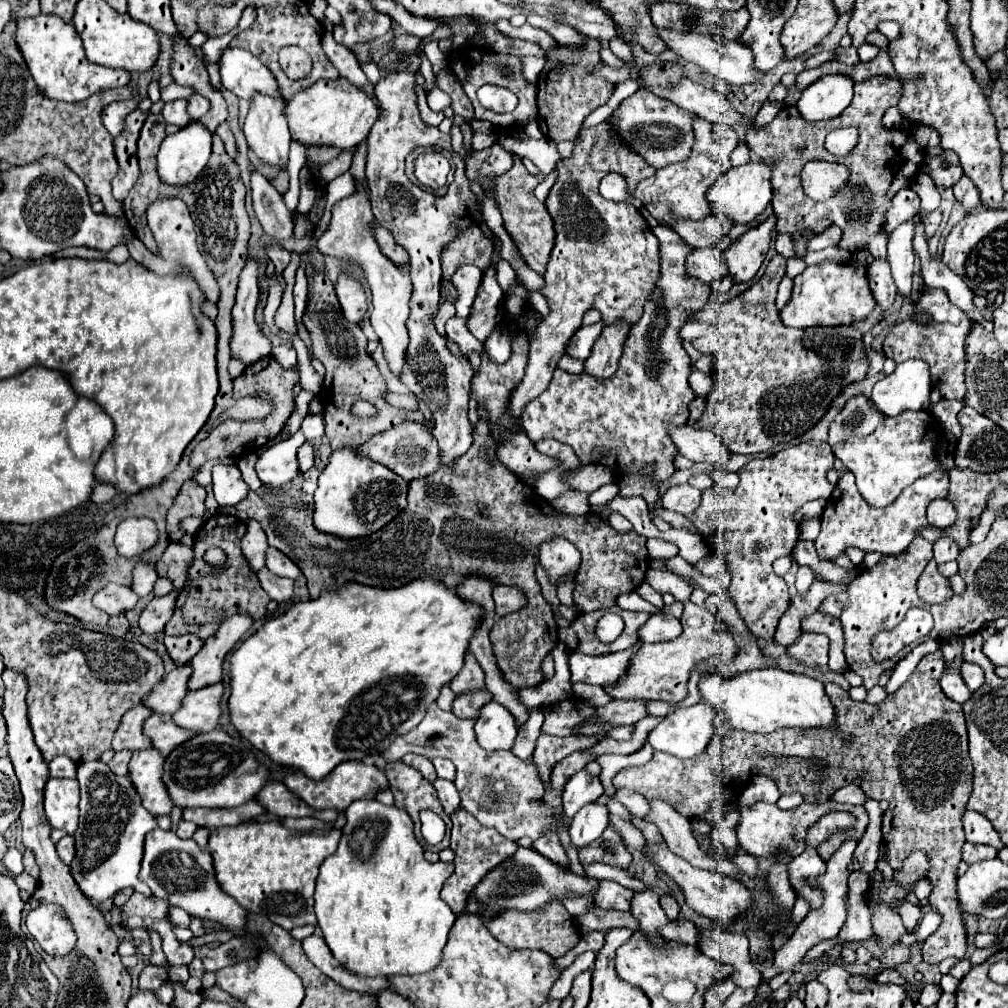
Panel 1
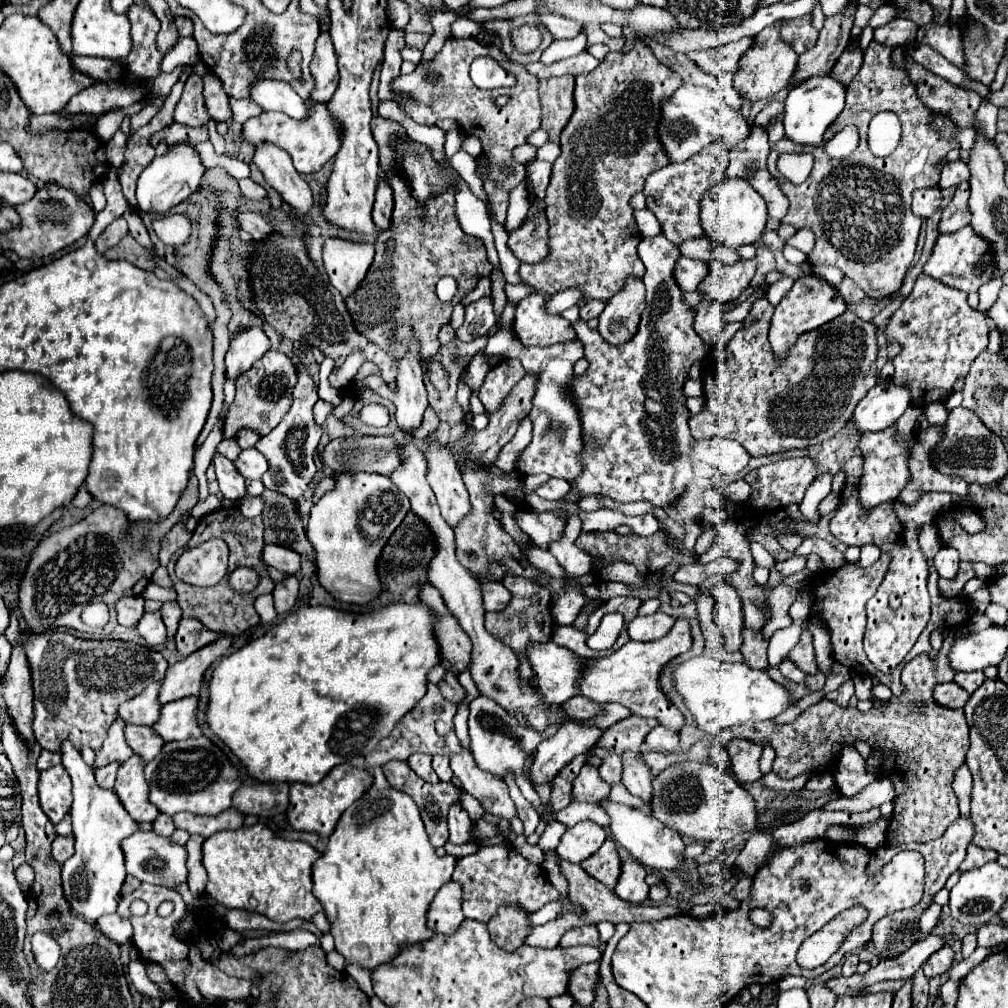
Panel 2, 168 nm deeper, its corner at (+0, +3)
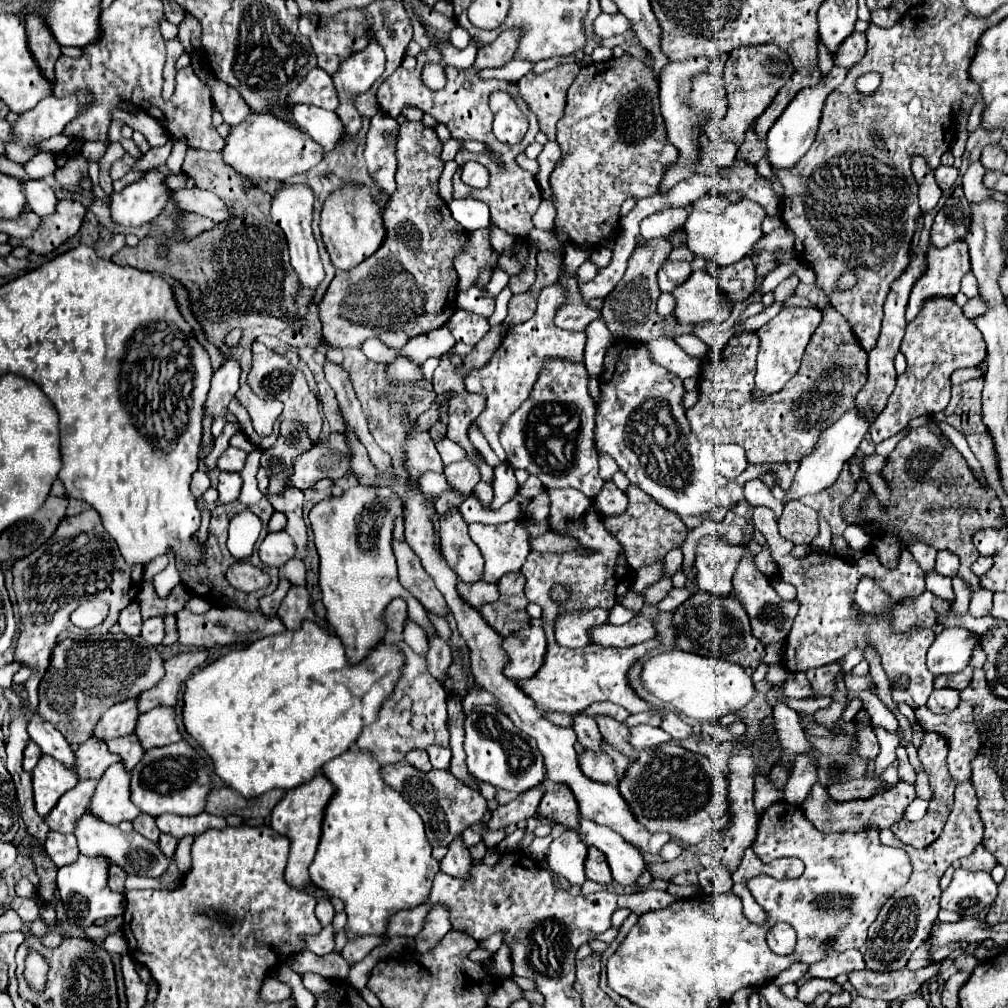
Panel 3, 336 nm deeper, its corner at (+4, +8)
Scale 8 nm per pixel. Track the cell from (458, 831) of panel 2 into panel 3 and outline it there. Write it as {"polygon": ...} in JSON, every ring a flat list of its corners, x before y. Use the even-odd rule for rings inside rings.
{"polygon":[[457,836,451,844,449,844,449,852,447,856,441,860,441,872,455,876,455,878,469,878,469,870,473,866,473,860,469,856,467,846,461,842,461,836]]}

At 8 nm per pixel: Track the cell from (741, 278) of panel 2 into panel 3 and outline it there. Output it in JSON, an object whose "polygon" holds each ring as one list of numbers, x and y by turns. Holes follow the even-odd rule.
{"polygon":[[693,270,691,276,671,292,675,298,673,316,679,324,685,326,711,320,723,322,729,318,731,304,713,282,713,276]]}

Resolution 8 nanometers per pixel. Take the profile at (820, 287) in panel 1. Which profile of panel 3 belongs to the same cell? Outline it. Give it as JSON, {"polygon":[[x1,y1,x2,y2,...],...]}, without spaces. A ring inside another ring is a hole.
{"polygon":[[783,308,773,320,769,320,765,326,757,330,759,336,759,354,757,354,757,374,755,374,755,398,771,396,775,392,781,392,781,388,797,374,797,368,801,366,801,358,805,352,805,346,815,332,815,328,821,322,821,310,819,308]]}

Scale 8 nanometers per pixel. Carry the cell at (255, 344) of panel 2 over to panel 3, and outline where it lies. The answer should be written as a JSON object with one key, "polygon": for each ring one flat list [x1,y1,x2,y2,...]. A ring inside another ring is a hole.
{"polygon":[[229,360,225,362,211,380,211,390,207,394,207,400,203,404,205,412,217,420,223,416,229,416,229,402,235,398,237,390,239,390,239,376,241,376,241,368,237,360]]}

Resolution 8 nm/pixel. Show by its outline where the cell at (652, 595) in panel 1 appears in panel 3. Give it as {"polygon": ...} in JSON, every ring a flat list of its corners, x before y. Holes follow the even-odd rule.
{"polygon":[[613,606,609,610,609,618,607,618,607,624,613,624,613,626,621,626,621,624,627,624,629,620,633,618,633,612,631,610,625,610,625,606]]}

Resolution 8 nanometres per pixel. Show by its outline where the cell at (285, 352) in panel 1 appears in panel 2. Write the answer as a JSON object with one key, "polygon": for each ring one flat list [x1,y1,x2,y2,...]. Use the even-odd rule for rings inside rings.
{"polygon":[[301,361,295,363,295,369,297,369,297,385,293,389,293,403,291,403,289,413,281,419,281,423,269,435,261,437,255,443,255,447,269,461,269,469,261,479,263,485,267,489,273,489,277,493,287,495,293,501,297,501,297,497,301,497,309,489,309,483,313,481,313,475,317,471,317,467,313,465,313,451,315,451,315,447,319,445,319,439,321,439,321,429,315,425,313,415,311,415,313,405,319,399,317,397,317,385,315,385,311,375,307,373,307,367]]}

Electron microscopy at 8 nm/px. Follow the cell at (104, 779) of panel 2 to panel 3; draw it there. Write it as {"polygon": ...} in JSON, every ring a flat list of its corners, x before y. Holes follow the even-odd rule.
{"polygon":[[97,780,77,782,75,788,71,788,69,792,65,792,59,798,59,802,49,812,49,816,45,816,45,824,55,832,63,832,63,834,73,832,75,822,81,818,81,814,87,812,95,784,97,784]]}

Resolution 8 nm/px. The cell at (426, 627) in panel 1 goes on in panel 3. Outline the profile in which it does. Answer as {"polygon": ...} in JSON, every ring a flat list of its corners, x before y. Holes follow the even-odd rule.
{"polygon":[[305,622,299,630,265,636,243,650,233,650,193,674,183,690,183,724,213,760,215,774,245,800,273,788,291,790,309,782,325,762,347,752,363,726,377,720,383,700,393,694,399,680,401,656,393,644,379,644,361,664,351,666,335,634]]}

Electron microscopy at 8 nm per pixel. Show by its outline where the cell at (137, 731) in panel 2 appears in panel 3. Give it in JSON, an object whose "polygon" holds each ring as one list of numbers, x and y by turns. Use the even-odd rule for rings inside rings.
{"polygon":[[129,734,125,738,113,738,107,742,107,746,109,746,109,752,113,752,121,758,121,762,125,764,125,770,129,770,129,772,135,768,135,764,145,754,135,734]]}

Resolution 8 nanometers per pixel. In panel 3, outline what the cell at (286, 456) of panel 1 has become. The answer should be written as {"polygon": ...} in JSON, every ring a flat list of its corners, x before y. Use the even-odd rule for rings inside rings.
{"polygon":[[229,446,217,460,217,470,227,470,227,472,241,472,245,464,247,452,235,446]]}

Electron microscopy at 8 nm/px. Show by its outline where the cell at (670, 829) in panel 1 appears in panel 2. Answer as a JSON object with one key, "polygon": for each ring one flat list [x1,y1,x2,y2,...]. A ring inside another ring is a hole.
{"polygon":[[625,753,621,759,623,759,623,785,629,789,631,795,637,795,645,801,645,813,649,815,653,777,637,753]]}

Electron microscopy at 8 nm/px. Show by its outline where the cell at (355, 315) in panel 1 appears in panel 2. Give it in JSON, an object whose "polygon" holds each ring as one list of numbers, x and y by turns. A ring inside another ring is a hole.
{"polygon":[[327,239,323,247,325,271,329,283,345,297,351,297,365,279,373,261,371,243,351,243,341,239]]}

